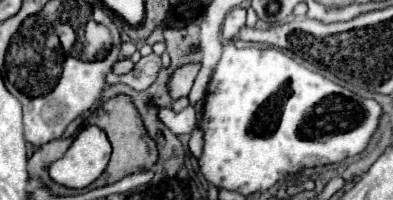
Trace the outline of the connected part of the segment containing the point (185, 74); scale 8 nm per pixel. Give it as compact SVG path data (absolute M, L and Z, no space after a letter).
M192 62L192 64L184 64L180 68L176 68L172 72L172 76L168 78L168 92L172 100L180 100L186 98L190 94L190 88L194 84L196 74L200 72L200 64Z

